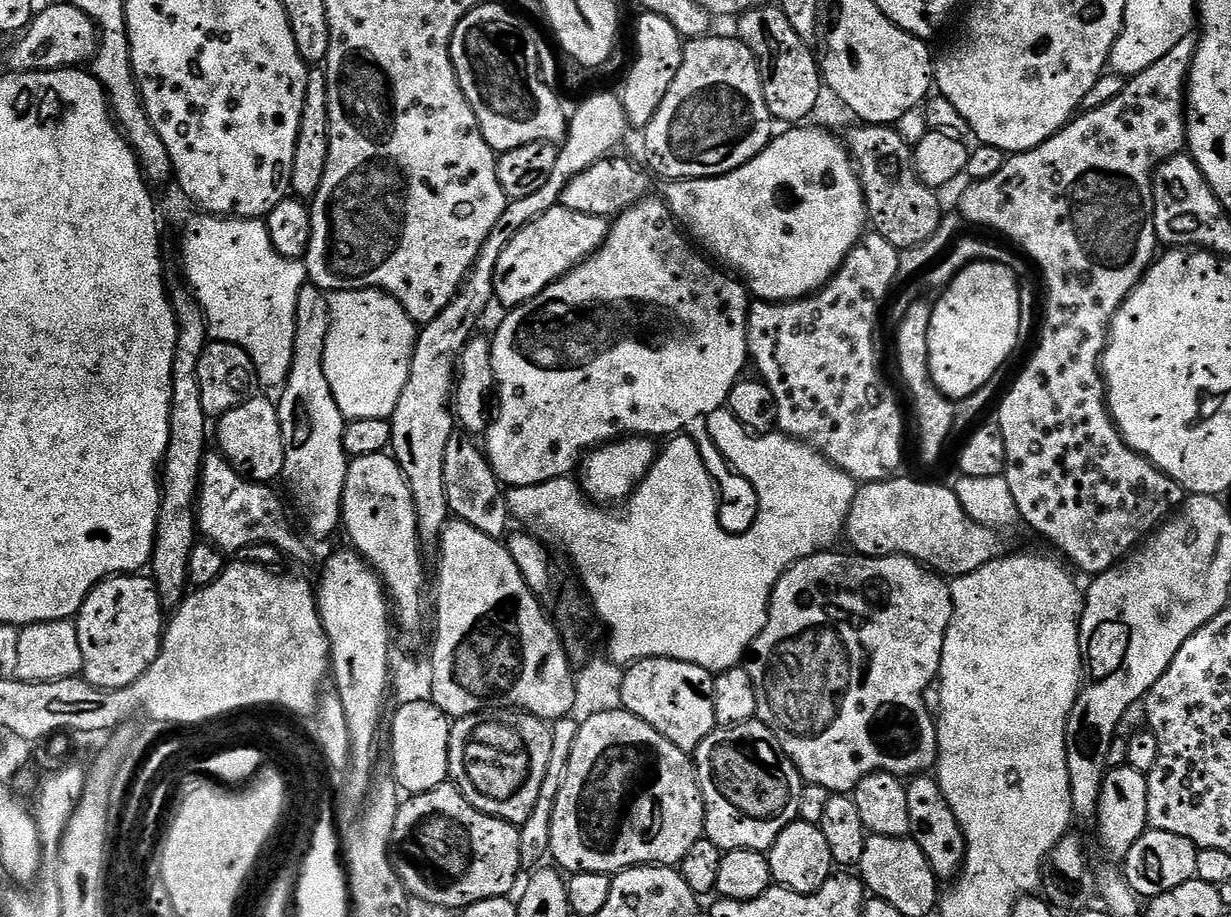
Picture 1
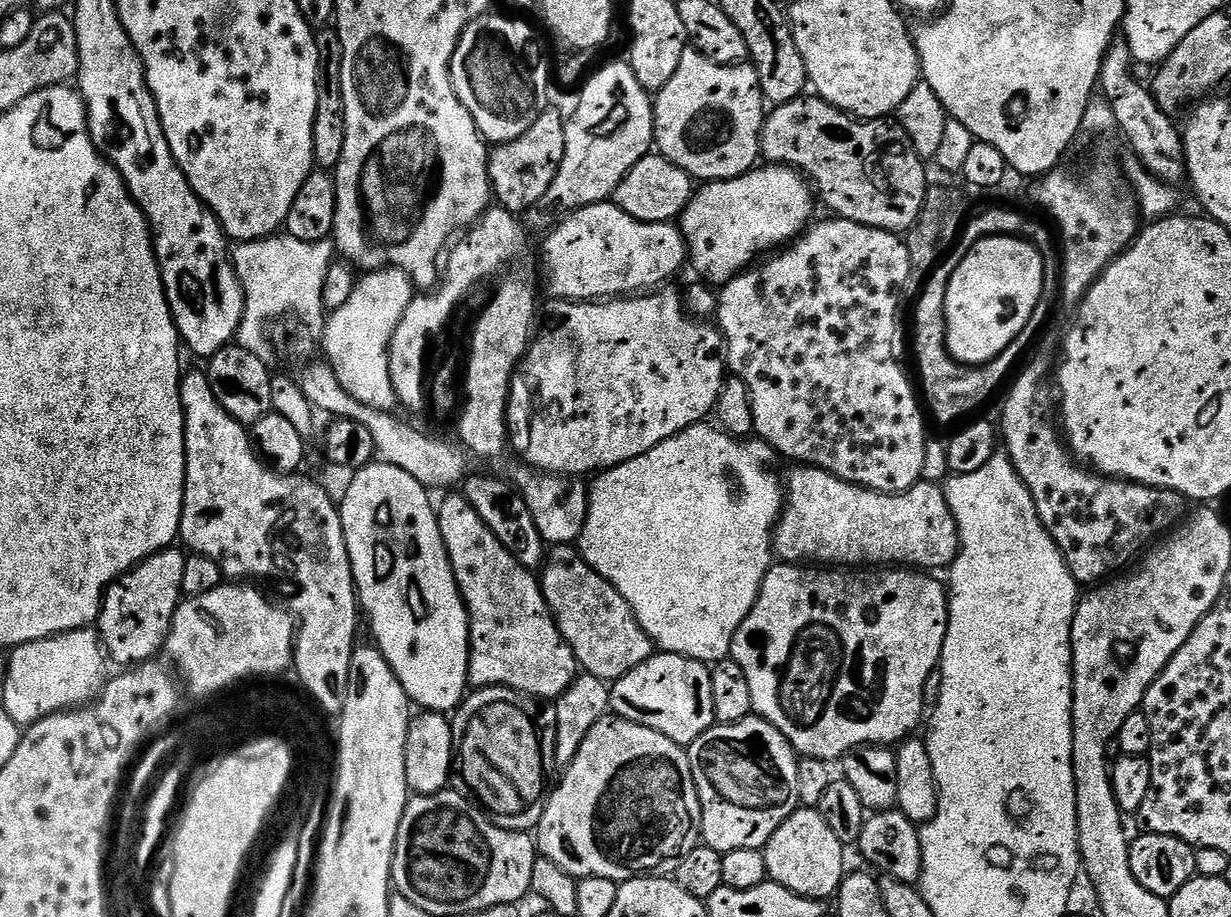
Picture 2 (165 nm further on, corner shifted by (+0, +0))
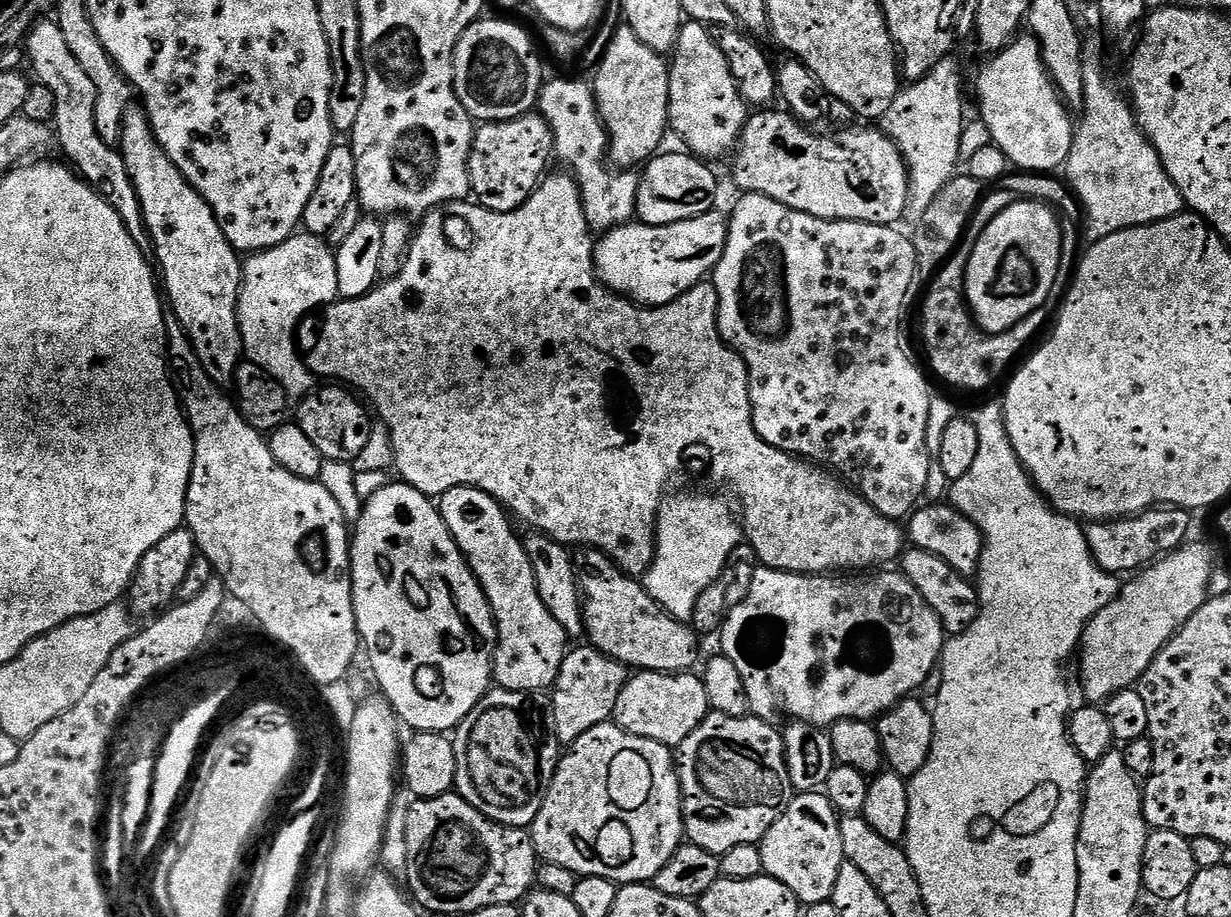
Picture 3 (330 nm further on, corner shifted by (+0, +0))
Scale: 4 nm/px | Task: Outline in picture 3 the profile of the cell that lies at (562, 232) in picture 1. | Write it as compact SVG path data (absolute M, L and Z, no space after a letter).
M713 210L686 222L674 222L666 226L650 226L639 222L629 222L603 233L595 241L596 275L612 292L631 300L633 304L656 308L660 304L674 302L686 290L701 283L709 274L716 271L716 264L722 258L728 242L729 217Z

